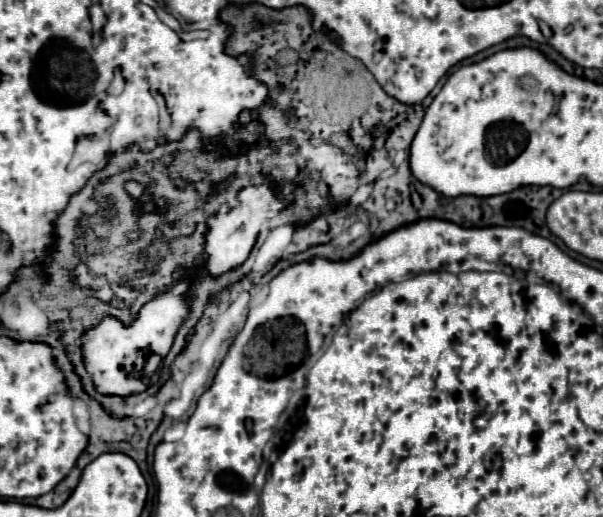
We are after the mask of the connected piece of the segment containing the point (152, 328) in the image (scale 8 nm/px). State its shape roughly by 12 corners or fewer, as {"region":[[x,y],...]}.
{"region":[[196,271],[124,325],[104,315],[80,337],[82,361],[102,395],[138,395],[130,377],[148,355],[166,357],[188,319]]}

